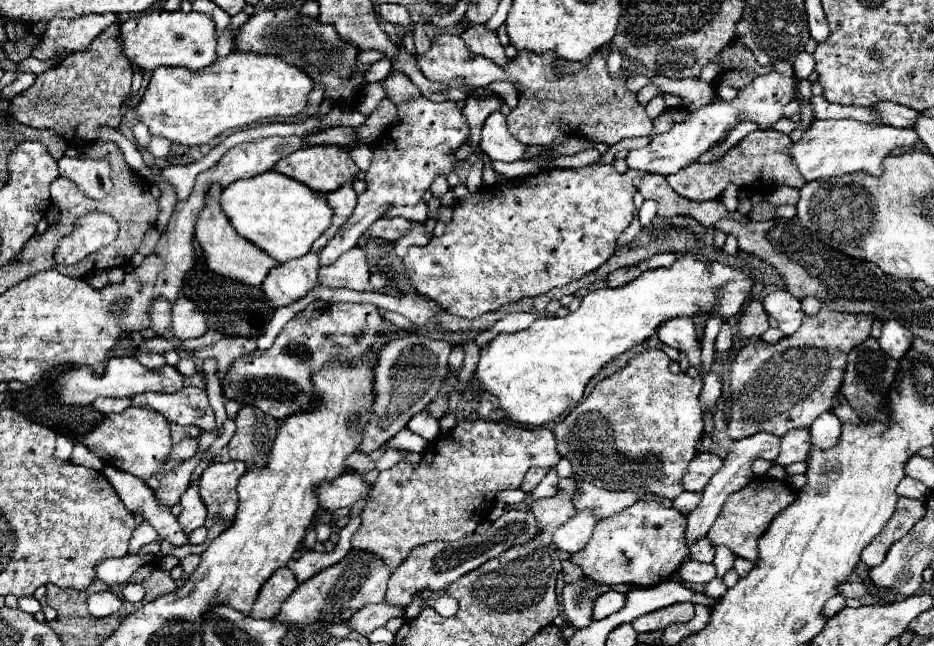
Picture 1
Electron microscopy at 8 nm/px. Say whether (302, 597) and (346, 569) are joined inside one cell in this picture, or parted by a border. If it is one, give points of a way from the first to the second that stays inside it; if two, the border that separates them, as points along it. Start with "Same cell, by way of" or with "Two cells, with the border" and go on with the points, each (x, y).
Same cell, by way of (306, 590)

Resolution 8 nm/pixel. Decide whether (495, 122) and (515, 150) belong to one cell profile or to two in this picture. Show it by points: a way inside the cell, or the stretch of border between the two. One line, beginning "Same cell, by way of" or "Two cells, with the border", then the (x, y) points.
Same cell, by way of (500, 137)

